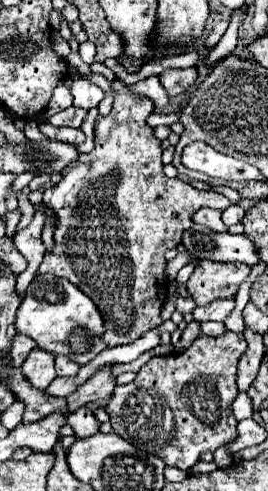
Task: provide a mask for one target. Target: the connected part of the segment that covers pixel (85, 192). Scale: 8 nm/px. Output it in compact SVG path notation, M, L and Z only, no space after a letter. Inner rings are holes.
M115 77L109 81L111 89L117 91L113 109L107 117L97 117L95 121L95 147L91 153L81 155L69 169L65 169L61 181L51 189L43 191L43 203L49 205L57 217L59 225L55 229L55 247L47 251L39 273L53 273L57 277L69 279L87 297L93 299L101 311L105 333L101 339L107 347L117 347L119 343L133 343L149 329L161 323L161 309L167 301L165 287L165 251L181 243L181 233L193 225L193 215L201 207L227 209L231 201L215 191L199 191L191 183L181 179L169 179L163 173L161 163L161 141L155 137L153 129L147 125L147 117L153 113L153 99L131 91L131 85ZM81 219L87 219L87 227L81 227Z

